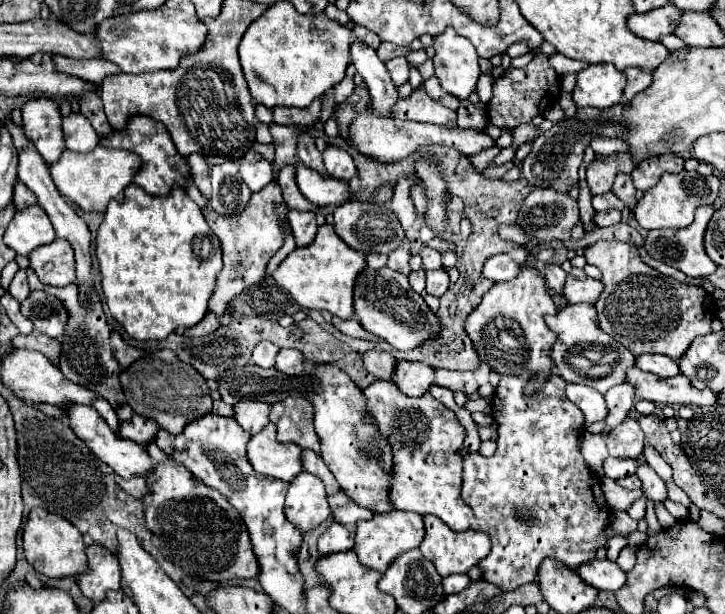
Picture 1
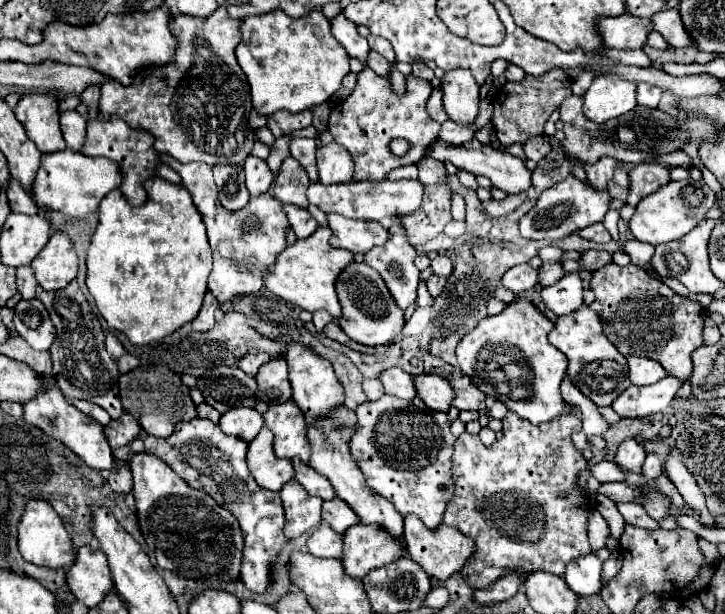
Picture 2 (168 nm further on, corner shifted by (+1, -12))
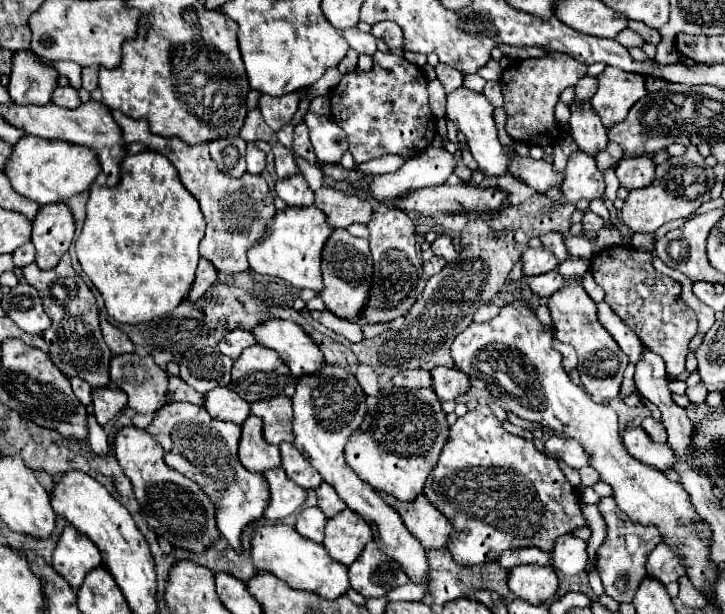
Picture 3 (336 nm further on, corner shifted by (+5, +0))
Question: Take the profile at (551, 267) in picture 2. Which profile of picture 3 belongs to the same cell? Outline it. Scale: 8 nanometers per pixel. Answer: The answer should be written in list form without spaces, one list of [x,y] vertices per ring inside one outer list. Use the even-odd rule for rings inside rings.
[[[550,232],[550,234],[544,234],[542,238],[542,246],[546,250],[550,250],[552,254],[556,254],[556,258],[562,262],[568,258],[568,250],[564,246],[564,240],[562,240],[562,234],[560,232]]]

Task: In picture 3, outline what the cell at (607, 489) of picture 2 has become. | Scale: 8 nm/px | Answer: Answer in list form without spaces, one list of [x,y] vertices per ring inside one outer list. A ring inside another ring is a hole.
[[[584,466],[578,470],[580,472],[580,478],[582,478],[582,484],[584,486],[594,486],[600,478],[598,478],[598,472],[592,468],[592,466]]]

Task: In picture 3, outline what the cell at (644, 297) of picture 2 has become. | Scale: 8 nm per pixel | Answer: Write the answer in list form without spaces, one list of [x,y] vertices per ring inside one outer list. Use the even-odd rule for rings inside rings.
[[[612,246],[606,248],[602,252],[598,252],[592,258],[592,274],[594,280],[604,288],[606,292],[606,304],[638,334],[638,338],[642,340],[644,346],[648,346],[650,350],[654,350],[656,354],[660,354],[666,362],[666,372],[670,376],[680,376],[686,370],[686,354],[688,354],[688,342],[692,340],[692,336],[698,330],[698,320],[692,308],[688,308],[682,300],[680,300],[680,292],[682,286],[680,282],[658,274],[652,266],[652,256],[648,252],[642,250],[634,250],[634,246]]]

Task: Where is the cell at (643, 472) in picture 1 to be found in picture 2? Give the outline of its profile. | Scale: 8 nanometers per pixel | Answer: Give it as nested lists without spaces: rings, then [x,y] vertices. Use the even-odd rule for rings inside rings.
[[[648,454],[646,460],[644,460],[644,464],[642,464],[642,476],[646,480],[656,480],[660,474],[662,474],[660,458],[656,454]]]

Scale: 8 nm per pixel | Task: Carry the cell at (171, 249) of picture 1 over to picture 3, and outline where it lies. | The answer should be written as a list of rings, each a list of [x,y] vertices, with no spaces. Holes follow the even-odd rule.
[[[140,152],[136,156],[122,158],[120,182],[112,188],[106,186],[106,176],[100,174],[90,186],[90,198],[86,202],[86,222],[80,238],[76,240],[76,254],[82,270],[104,298],[110,318],[124,324],[148,322],[156,316],[172,312],[188,294],[196,266],[198,246],[204,236],[204,216],[198,200],[190,196],[178,178],[170,160],[158,152]]]

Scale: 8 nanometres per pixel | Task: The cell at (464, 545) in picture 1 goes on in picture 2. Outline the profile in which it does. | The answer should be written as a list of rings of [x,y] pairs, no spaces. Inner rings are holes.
[[[416,516],[404,518],[404,540],[406,540],[408,556],[414,562],[418,562],[428,572],[430,578],[436,578],[440,582],[448,580],[452,574],[460,572],[462,566],[466,564],[466,560],[474,554],[474,540],[470,540],[468,536],[462,536],[462,532],[458,532],[456,528],[442,524],[438,530],[430,530]]]

